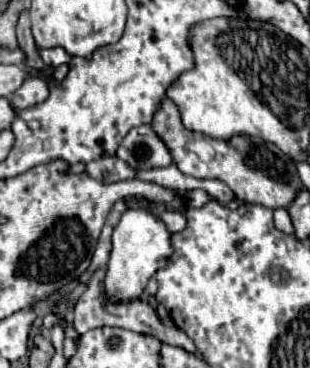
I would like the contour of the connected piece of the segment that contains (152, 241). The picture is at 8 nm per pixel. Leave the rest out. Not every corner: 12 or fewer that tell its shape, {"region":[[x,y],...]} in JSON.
{"region":[[128,208],[112,234],[110,300],[136,300],[172,256],[172,232]]}

